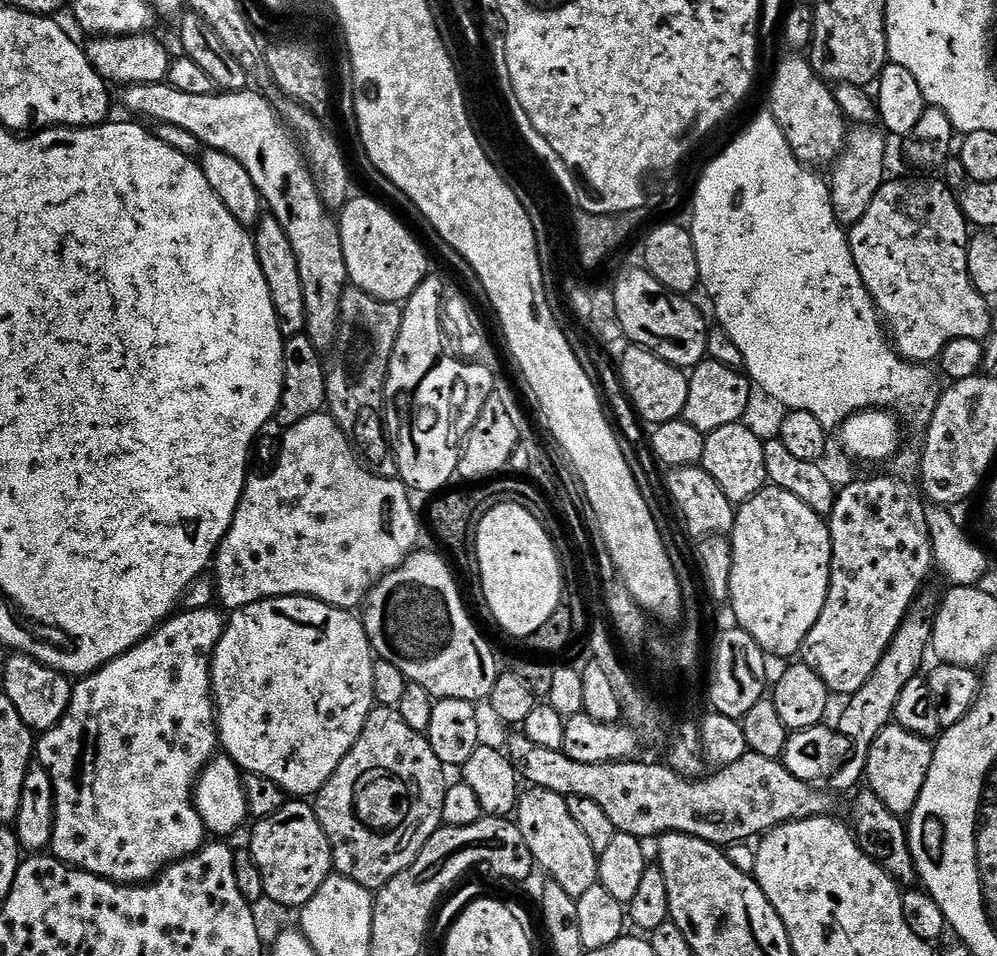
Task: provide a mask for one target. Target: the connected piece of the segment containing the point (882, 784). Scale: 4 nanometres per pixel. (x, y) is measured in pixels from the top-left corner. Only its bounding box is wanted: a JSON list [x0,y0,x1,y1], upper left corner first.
[866,722,933,818]

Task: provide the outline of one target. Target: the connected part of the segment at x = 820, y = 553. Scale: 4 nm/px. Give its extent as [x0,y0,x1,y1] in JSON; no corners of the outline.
[730,486,832,657]

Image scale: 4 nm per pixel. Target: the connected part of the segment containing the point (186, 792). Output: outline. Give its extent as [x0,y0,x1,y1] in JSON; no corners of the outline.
[38,608,225,884]

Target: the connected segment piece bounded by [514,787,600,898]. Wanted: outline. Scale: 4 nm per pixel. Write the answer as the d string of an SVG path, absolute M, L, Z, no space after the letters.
M529 787L521 791L514 813L514 823L522 830L522 838L526 846L530 846L530 854L535 867L545 873L547 879L558 882L566 894L579 898L590 890L600 879L600 861L594 846L590 846L590 838L582 834L582 826L574 822L568 809L565 797L554 794L545 788Z

